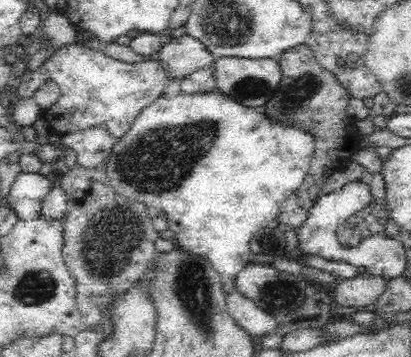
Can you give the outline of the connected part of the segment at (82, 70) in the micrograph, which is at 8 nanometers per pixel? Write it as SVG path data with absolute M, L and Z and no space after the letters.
M74 43L63 46L43 62L33 71L29 81L21 81L16 94L19 99L32 97L43 84L54 82L60 86L61 96L39 116L47 123L52 135L61 138L91 126L105 126L110 136L119 140L130 130L140 110L164 94L167 80L159 61L145 59L129 64L107 56L101 50Z

